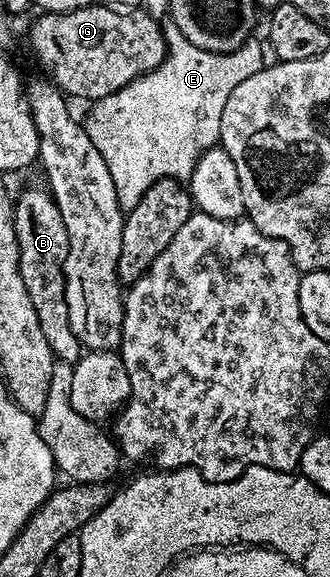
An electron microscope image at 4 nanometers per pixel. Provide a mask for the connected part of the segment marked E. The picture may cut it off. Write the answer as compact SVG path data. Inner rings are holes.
M173 21L164 27L166 36L166 60L159 67L133 79L124 89L112 93L103 99L95 99L89 104L90 112L84 118L84 126L92 145L100 149L100 157L104 157L104 165L108 165L108 173L112 173L112 181L116 185L116 197L120 201L123 212L129 212L144 197L144 193L154 182L161 179L189 180L196 169L196 161L209 147L219 146L220 117L224 117L224 104L232 89L240 85L240 81L248 81L252 73L260 73L264 66L262 47L257 38L247 39L240 49L228 53L218 53L202 49L200 45L192 45L184 33Z

